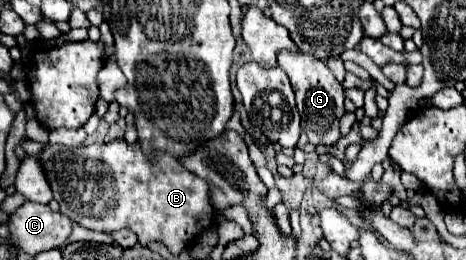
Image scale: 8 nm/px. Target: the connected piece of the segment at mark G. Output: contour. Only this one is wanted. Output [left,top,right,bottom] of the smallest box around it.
[279,52,345,146]

